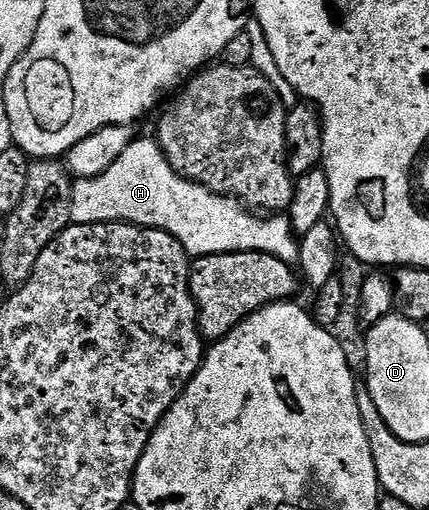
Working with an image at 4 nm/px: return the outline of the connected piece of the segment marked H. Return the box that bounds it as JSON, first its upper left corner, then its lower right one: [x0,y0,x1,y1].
[69,137,285,256]

